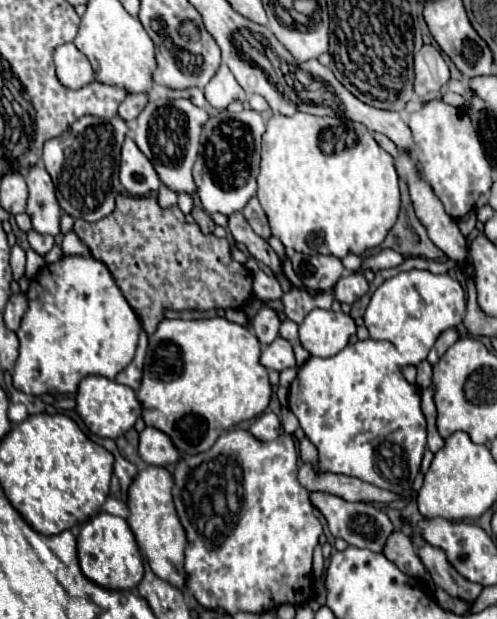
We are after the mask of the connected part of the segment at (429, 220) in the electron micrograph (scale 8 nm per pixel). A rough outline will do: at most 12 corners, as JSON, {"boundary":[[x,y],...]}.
{"boundary":[[401,153],[397,173],[407,177],[415,213],[431,239],[475,281],[467,241],[445,213],[415,161]]}

